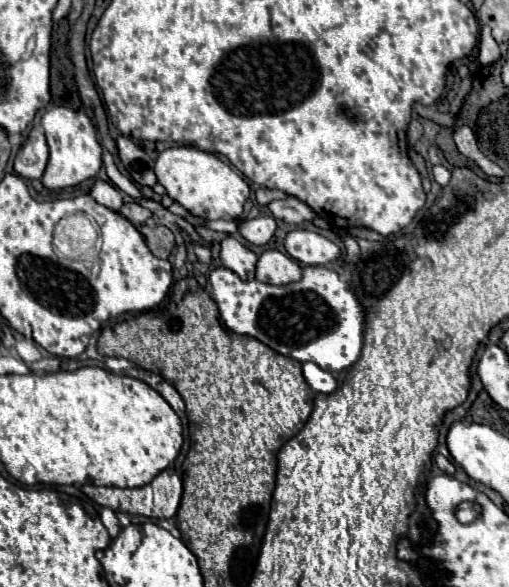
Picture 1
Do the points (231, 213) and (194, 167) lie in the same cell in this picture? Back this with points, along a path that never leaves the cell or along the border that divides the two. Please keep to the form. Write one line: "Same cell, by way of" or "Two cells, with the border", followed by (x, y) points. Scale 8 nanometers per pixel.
Same cell, by way of (214, 188)

